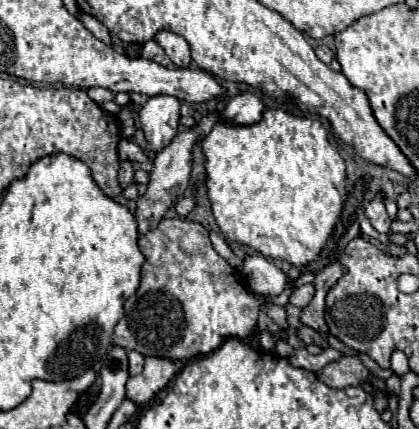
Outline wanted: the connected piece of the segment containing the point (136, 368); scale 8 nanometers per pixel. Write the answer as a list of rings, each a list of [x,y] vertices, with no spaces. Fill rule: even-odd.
[[[130,350],[128,360],[130,360],[130,376],[140,374],[142,368],[144,368],[144,356],[140,352],[136,352],[136,350]]]

